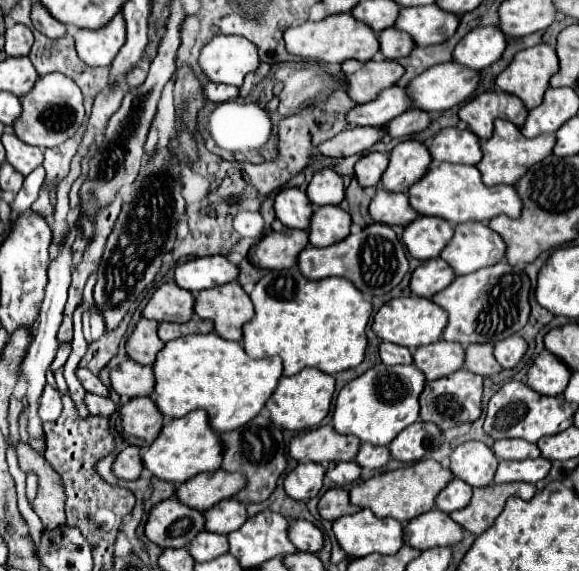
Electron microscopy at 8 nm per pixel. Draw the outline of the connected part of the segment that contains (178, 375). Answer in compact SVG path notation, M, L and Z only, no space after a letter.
M215 332L189 334L167 342L153 364L155 404L165 418L181 418L189 410L205 410L215 432L229 432L247 424L265 406L281 378L281 358L249 358L239 342L229 342Z

